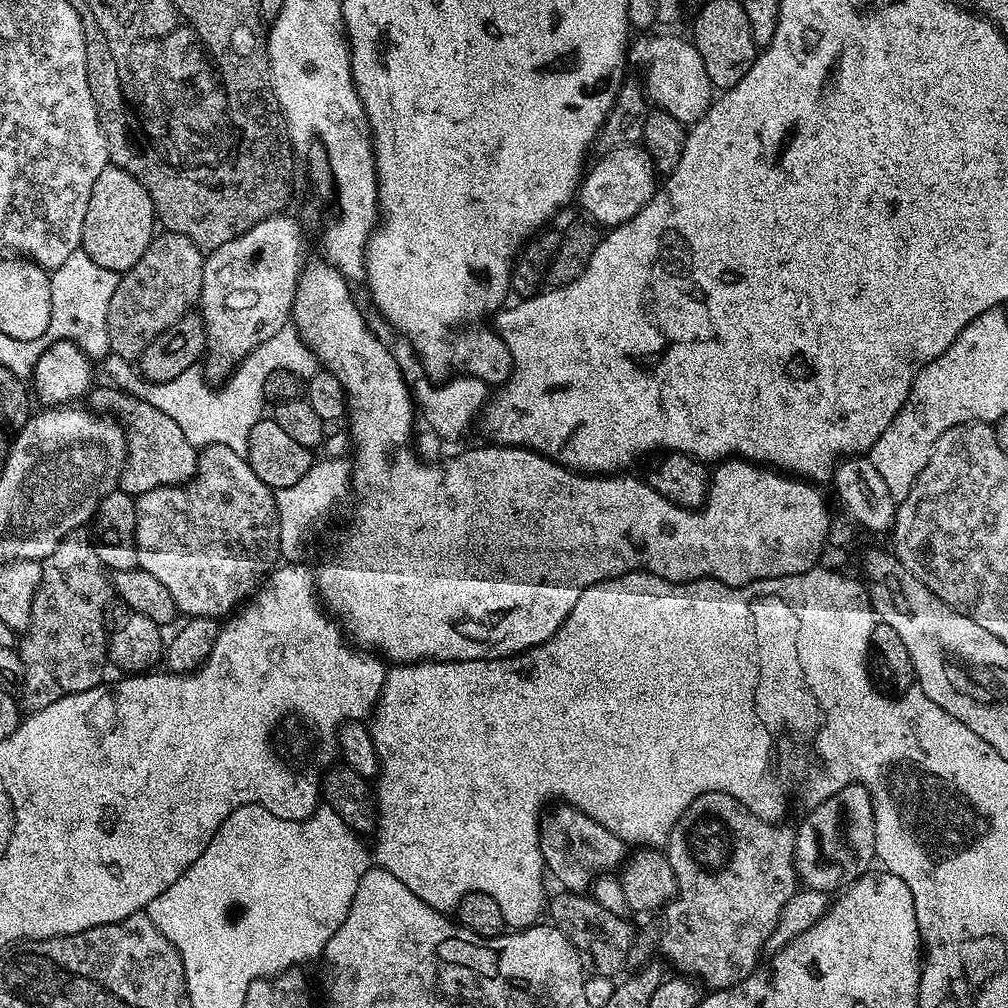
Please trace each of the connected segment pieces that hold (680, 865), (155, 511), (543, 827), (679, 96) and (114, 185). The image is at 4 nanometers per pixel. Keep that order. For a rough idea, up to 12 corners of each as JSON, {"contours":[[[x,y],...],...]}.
{"contours":[[[725,792],[666,855],[658,948],[709,989],[756,971],[798,891],[796,834]],[[203,449],[135,497],[138,567],[227,617],[281,559],[273,489]],[[557,803],[540,817],[549,877],[587,893],[629,845],[582,810]],[[640,34],[627,63],[659,111],[691,126],[714,99],[691,39]],[[126,170],[98,174],[80,247],[123,274],[146,254],[158,221]]]}

